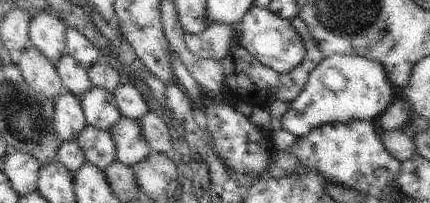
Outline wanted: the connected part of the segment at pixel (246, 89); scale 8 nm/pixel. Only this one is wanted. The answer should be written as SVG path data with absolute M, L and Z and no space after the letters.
M299 17L290 20L291 26L299 34L305 44L306 54L303 61L296 66L292 72L279 73L274 69L263 65L257 58L254 58L242 46L230 49L230 54L223 58L222 63L225 74L225 85L223 92L227 93L237 102L247 102L253 107L269 109L270 104L275 100L293 102L303 91L308 80L308 75L324 60L323 54L319 51L317 44L309 36L307 25Z

